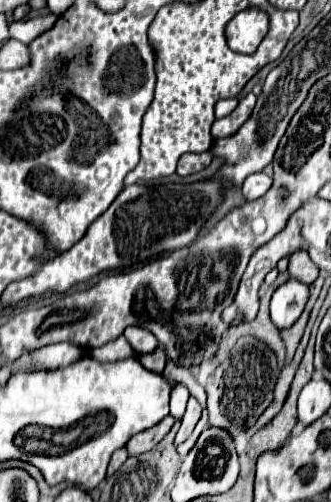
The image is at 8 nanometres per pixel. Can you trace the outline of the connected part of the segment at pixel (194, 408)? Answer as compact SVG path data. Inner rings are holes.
M189 397L187 411L185 411L183 419L181 419L181 429L179 429L177 437L175 437L175 445L183 443L183 441L193 433L193 429L195 429L195 425L197 425L197 421L199 421L199 417L201 417L201 411L203 411L203 409L201 409L199 401L197 401L197 399L193 399L193 397Z

